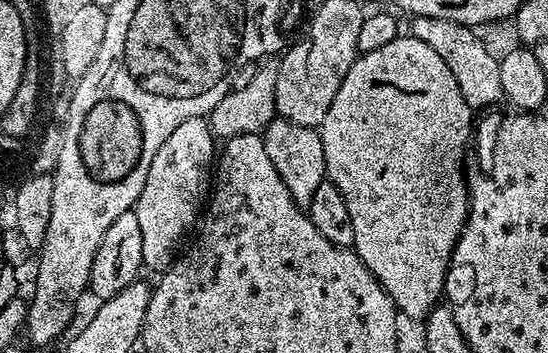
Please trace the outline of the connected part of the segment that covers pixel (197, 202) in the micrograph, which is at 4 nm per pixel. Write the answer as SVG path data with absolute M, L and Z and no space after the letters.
M195 117L180 123L154 155L142 194L134 206L141 224L143 266L147 270L165 271L181 248L179 242L197 224L210 183L210 166L216 155L214 143L211 124L203 117Z

